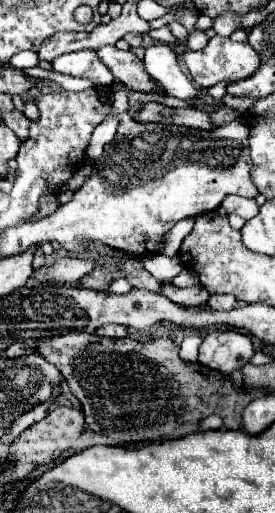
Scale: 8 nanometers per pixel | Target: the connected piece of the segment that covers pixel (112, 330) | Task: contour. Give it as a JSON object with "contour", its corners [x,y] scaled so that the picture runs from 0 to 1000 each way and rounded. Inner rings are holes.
{"contour":[[[367,634],[345,649],[367,653],[367,657],[433,661],[433,657],[462,657],[462,637],[440,637],[440,634]]]}

